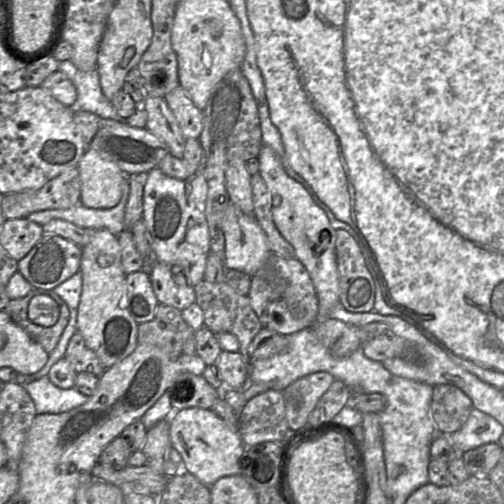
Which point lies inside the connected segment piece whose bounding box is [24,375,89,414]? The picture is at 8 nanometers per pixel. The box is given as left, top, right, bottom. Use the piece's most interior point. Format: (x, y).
(48, 398)

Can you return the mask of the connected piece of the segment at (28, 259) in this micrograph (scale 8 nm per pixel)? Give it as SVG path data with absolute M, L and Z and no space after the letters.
M43 233L29 253L18 261L19 272L33 288L53 290L80 269L82 247L53 233Z

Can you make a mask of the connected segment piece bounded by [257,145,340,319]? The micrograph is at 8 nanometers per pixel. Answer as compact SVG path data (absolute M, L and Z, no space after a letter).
M263 145L258 155L259 174L264 179L271 197L271 213L277 229L288 241L308 271L317 299L317 319L329 319L332 309L340 303L339 273L336 262L336 230L325 211L313 200L307 189L290 177L280 157L269 146Z

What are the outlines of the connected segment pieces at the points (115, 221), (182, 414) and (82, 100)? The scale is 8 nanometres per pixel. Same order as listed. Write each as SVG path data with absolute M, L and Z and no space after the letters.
M128 178L122 183L122 197L118 204L110 209L87 208L78 203L68 209L50 209L31 213L26 218L29 221L44 225L52 219L69 221L86 230L107 229L118 235L125 230L124 214L130 186Z
M192 407L174 411L169 417L169 437L171 447L175 448L183 459L182 470L190 472L202 484L210 487L222 477L233 475L243 476L240 468L240 458L247 451L247 447L252 446L246 446L237 428L235 426L229 426L210 409Z
M60 61L59 71L65 73L73 82L77 91L77 99L71 108L74 111L88 111L102 118L126 123L102 92L97 69L81 71L70 61Z

